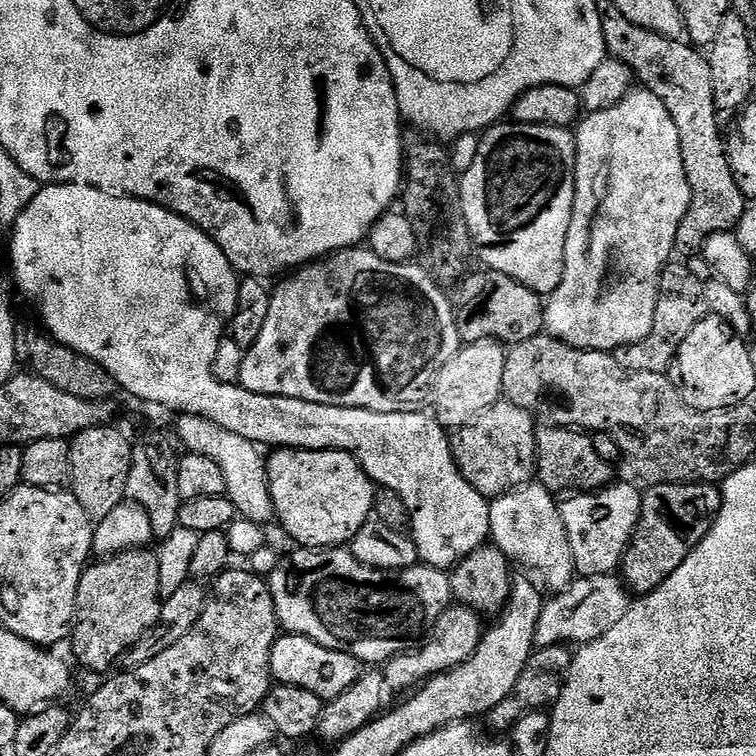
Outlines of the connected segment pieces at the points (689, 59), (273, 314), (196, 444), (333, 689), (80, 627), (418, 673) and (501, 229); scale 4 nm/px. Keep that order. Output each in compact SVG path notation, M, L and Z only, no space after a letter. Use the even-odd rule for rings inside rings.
M610 2L605 3L603 7L601 7L600 21L602 22L602 34L604 35L604 41L608 47L608 56L613 60L620 60L624 64L630 66L635 74L635 77L639 80L639 83L641 80L641 82L644 83L641 85L643 85L647 91L652 92L658 98L662 98L662 102L666 106L666 110L670 110L670 118L674 118L674 126L678 126L678 138L680 139L680 145L682 146L682 162L684 163L684 169L686 170L686 178L690 182L690 190L692 191L692 194L700 194L700 196L692 196L692 201L688 207L688 213L684 215L682 222L678 226L676 248L680 250L685 248L686 251L692 252L688 254L699 253L701 249L703 249L705 242L707 242L708 239L714 234L718 234L719 232L732 232L736 225L739 224L746 207L746 201L744 195L742 194L742 190L738 190L738 182L734 182L734 174L730 168L726 168L726 166L724 166L724 163L726 162L722 162L722 158L728 158L728 154L720 154L720 151L726 147L726 140L723 135L720 136L720 123L722 123L722 120L717 113L716 107L714 106L714 86L712 85L712 79L710 78L710 66L708 65L705 53L697 50L691 43L685 42L683 39L663 36L662 34L654 34L650 30L646 30L642 26L638 26L634 22L630 22L630 18L623 16L623 14L621 14L619 10L617 10L617 8ZM702 144L704 144L704 146L716 146L716 150L710 150L710 156L712 156L714 160L710 160L710 156L708 156L708 158L706 158L706 156L696 156L696 148L692 148L692 146L702 146Z
M357 246L345 248L342 252L334 252L311 264L305 264L284 279L279 281L281 284L272 292L270 314L266 314L266 326L262 326L258 342L254 342L254 346L245 351L240 387L259 396L298 398L302 402L318 402L326 406L346 406L375 412L410 412L424 406L424 403L426 405L429 403L438 374L442 374L442 366L446 366L446 362L450 362L450 358L454 358L454 354L460 352L462 341L456 325L453 301L451 299L448 301L448 296L444 293L447 291L432 279L427 268L416 262L406 264L386 262L367 247Z
M181 415L177 420L180 421L176 424L175 439L181 445L184 443L188 452L214 458L218 466L222 466L222 472L226 474L226 494L234 502L237 513L243 519L254 521L255 524L271 525L271 520L274 520L274 509L268 485L270 477L265 453L257 445L242 438L242 434L230 434L226 426L210 422L210 418Z
M281 634L272 647L270 670L273 681L302 686L302 690L310 690L327 702L354 686L356 679L362 675L362 664L350 654L318 646L318 642L305 636Z
M136 550L89 563L85 568L80 575L76 623L70 637L72 652L82 667L104 673L115 669L125 654L158 622L162 603L159 561L155 551Z
M453 603L442 614L442 618L438 618L438 622L423 643L400 653L399 656L392 657L383 665L385 689L392 691L393 688L396 692L407 693L439 672L449 672L451 668L456 668L462 662L469 660L474 650L478 650L478 642L482 635L480 620L482 621L481 613L475 612L473 608L467 608L465 604Z
M501 122L492 125L480 136L478 155L474 162L460 176L460 197L462 198L462 210L466 214L466 226L470 226L472 243L478 249L478 260L485 269L493 272L501 272L518 282L522 282L530 290L540 293L547 298L562 282L564 273L564 255L566 254L566 238L572 221L574 210L574 198L576 197L576 138L569 129L555 128L545 124L518 124L515 122Z

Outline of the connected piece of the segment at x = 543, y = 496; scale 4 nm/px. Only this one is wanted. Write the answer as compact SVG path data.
M523 484L506 494L495 497L489 503L490 537L495 547L501 548L509 561L525 564L544 579L545 589L559 590L568 587L577 575L574 554L570 550L570 538L566 534L564 519L557 497L543 484Z

